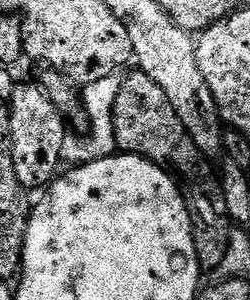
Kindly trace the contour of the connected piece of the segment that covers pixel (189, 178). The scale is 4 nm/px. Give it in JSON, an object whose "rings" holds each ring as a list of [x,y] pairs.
{"rings":[[[135,69],[133,73],[127,73],[122,78],[120,92],[116,92],[114,135],[118,150],[123,154],[146,158],[178,185],[194,225],[194,247],[199,271],[216,272],[228,251],[232,229],[219,171],[210,167],[211,159],[202,154],[192,136],[188,136],[188,128],[184,128],[180,116],[176,116],[176,108],[172,108],[172,104],[168,104],[168,96],[164,96],[164,88],[160,88],[160,84],[156,84],[156,80],[142,70]]]}

